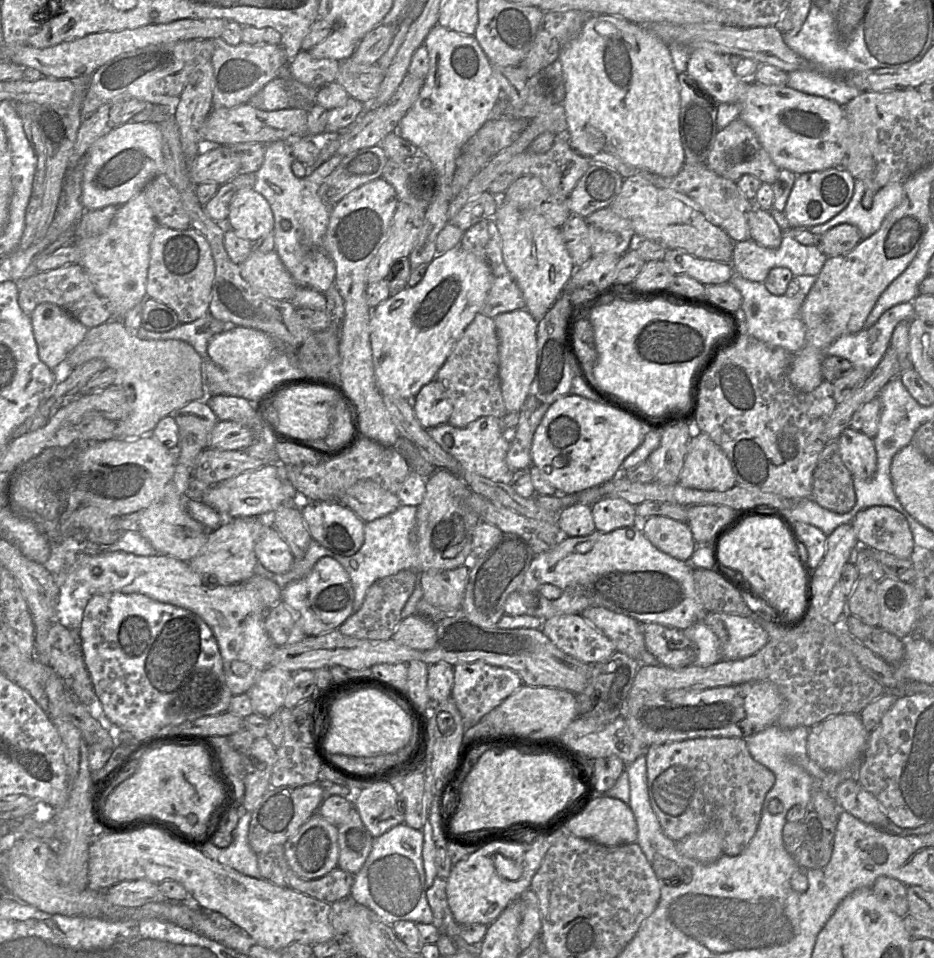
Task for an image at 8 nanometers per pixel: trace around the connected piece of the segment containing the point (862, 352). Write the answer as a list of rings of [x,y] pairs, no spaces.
[[[912,302],[894,305],[870,328],[840,336],[826,349],[826,355],[839,356],[849,360],[853,366],[873,370],[885,355],[896,325],[915,317]]]

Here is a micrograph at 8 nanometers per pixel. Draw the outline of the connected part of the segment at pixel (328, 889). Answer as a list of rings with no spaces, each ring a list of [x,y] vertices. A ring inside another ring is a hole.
[[[283,845],[273,846],[269,854],[275,859],[276,865],[283,870],[287,887],[329,904],[350,897],[355,875],[336,867],[321,878],[305,880],[289,867]]]

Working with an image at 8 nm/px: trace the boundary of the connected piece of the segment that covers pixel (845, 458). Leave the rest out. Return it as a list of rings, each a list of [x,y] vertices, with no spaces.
[[[850,427],[838,437],[841,459],[853,477],[872,479],[877,469],[877,455],[873,439]]]

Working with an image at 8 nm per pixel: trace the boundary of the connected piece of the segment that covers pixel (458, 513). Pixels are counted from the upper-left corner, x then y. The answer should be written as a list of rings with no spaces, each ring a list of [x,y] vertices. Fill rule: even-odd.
[[[436,469],[427,478],[425,496],[417,506],[416,514],[416,535],[422,572],[429,569],[455,569],[463,566],[467,557],[470,562],[477,558],[472,554],[472,534],[481,519],[466,505],[470,493],[470,488],[460,477],[445,469]]]

